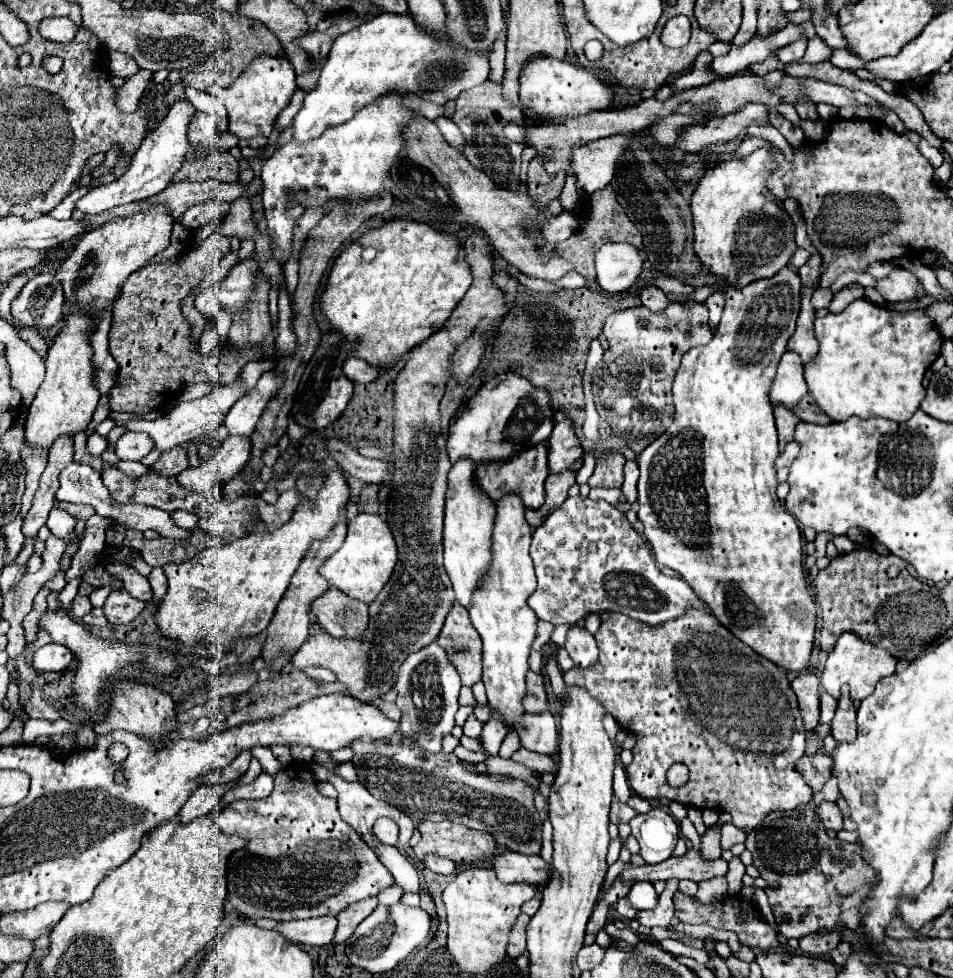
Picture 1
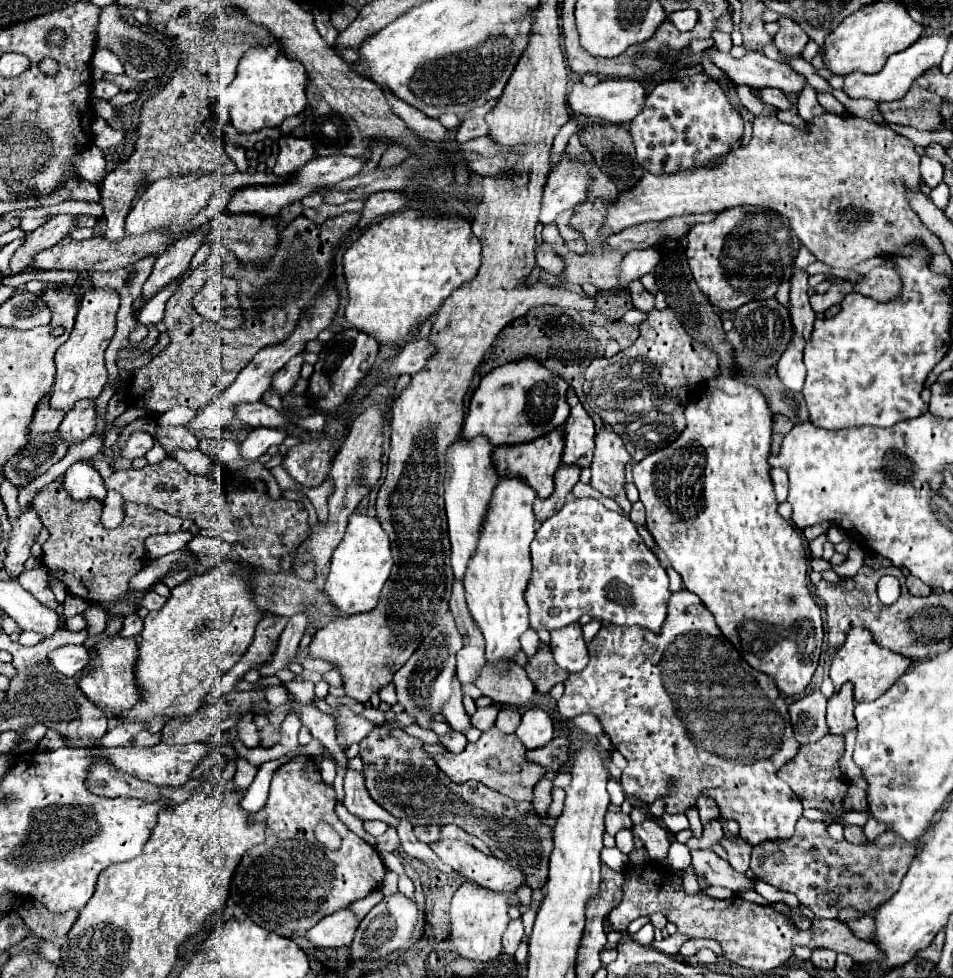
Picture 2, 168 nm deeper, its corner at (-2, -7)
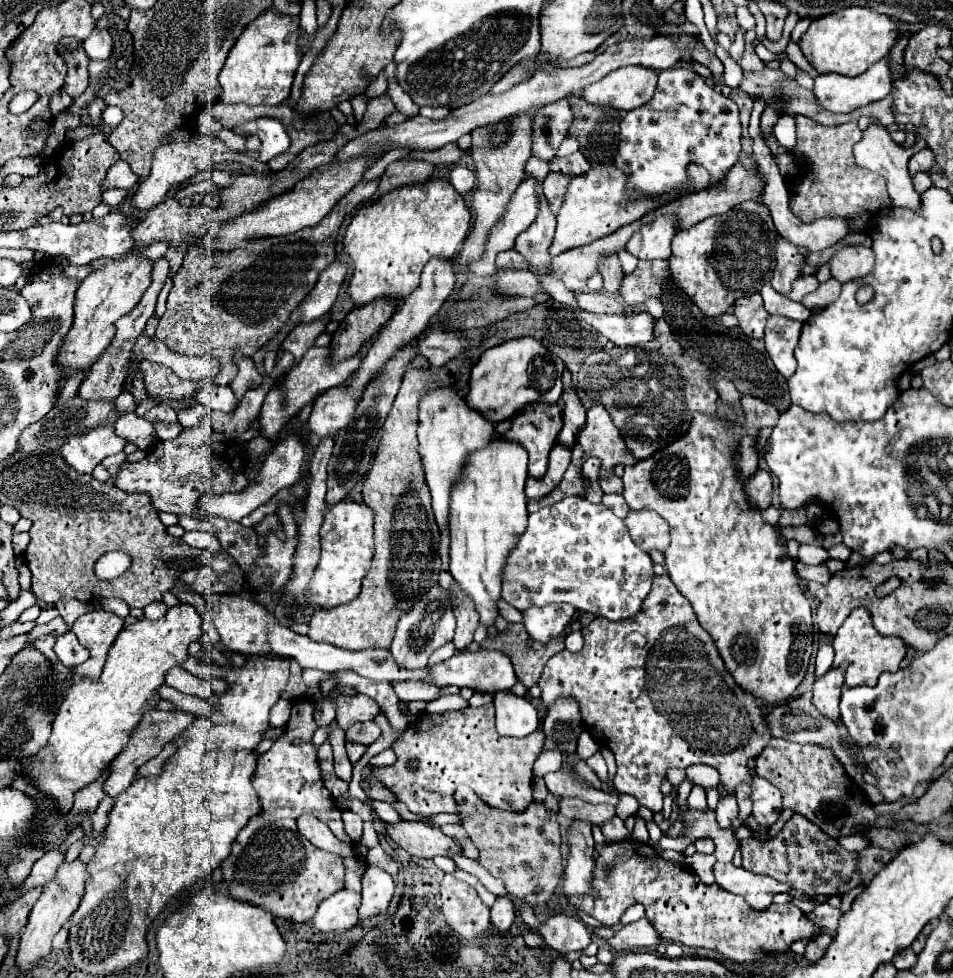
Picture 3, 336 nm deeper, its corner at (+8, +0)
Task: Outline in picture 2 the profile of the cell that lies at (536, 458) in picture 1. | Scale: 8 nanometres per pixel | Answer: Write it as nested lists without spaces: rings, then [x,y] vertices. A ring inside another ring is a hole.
[[[554,430],[554,434],[546,434],[544,438],[538,438],[534,442],[526,442],[522,446],[500,446],[494,448],[492,460],[494,460],[494,468],[498,472],[500,478],[508,476],[508,478],[520,478],[524,480],[538,498],[546,500],[552,494],[552,476],[560,466],[560,456],[562,456],[562,448],[564,448],[564,438],[562,438],[562,430]]]

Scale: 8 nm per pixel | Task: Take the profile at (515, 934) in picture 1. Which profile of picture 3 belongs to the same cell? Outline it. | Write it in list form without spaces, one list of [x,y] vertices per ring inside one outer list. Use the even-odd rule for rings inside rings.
[[[496,897],[496,903],[492,905],[492,925],[500,931],[508,931],[508,927],[516,919],[516,907],[512,899],[508,897]]]

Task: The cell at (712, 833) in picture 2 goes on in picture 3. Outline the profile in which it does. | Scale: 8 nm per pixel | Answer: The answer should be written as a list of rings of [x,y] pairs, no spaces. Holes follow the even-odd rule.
[[[692,787],[692,793],[688,797],[688,805],[694,809],[706,809],[706,791],[702,787]]]

